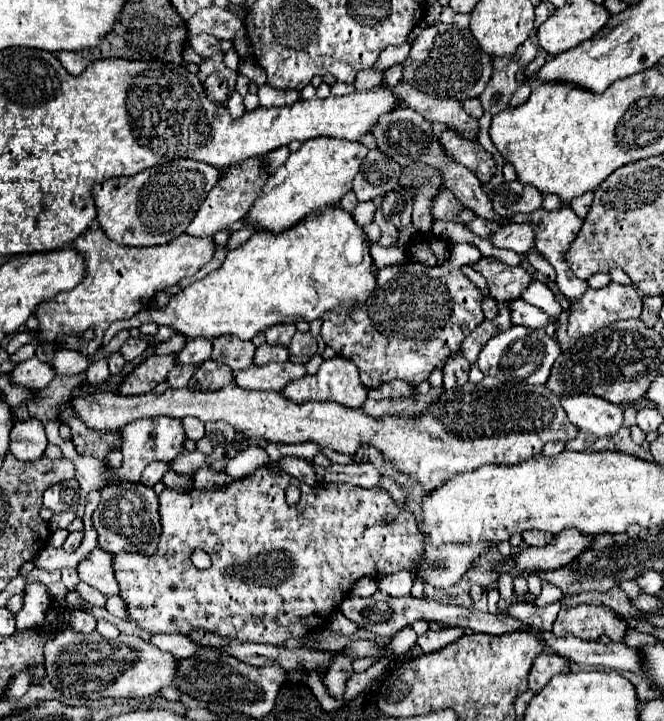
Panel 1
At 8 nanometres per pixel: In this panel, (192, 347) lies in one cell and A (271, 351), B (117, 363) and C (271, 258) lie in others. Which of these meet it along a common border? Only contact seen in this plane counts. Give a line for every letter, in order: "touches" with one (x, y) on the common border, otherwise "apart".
A: apart
B: apart
C: touches (199, 336)

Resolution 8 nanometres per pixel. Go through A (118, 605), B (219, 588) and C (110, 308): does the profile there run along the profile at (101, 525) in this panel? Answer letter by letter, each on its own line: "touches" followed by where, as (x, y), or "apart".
A: apart
B: touches (159, 536)
C: apart

